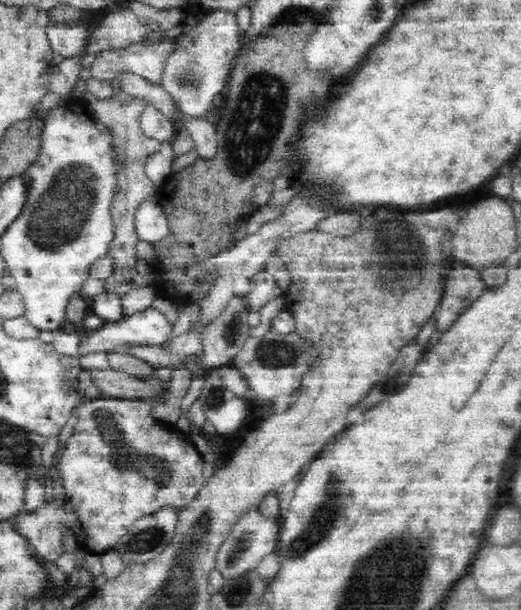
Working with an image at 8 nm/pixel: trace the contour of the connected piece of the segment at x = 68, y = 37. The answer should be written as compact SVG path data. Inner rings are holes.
M54 22L46 26L45 34L52 52L64 60L74 56L86 38L84 26L57 26Z

